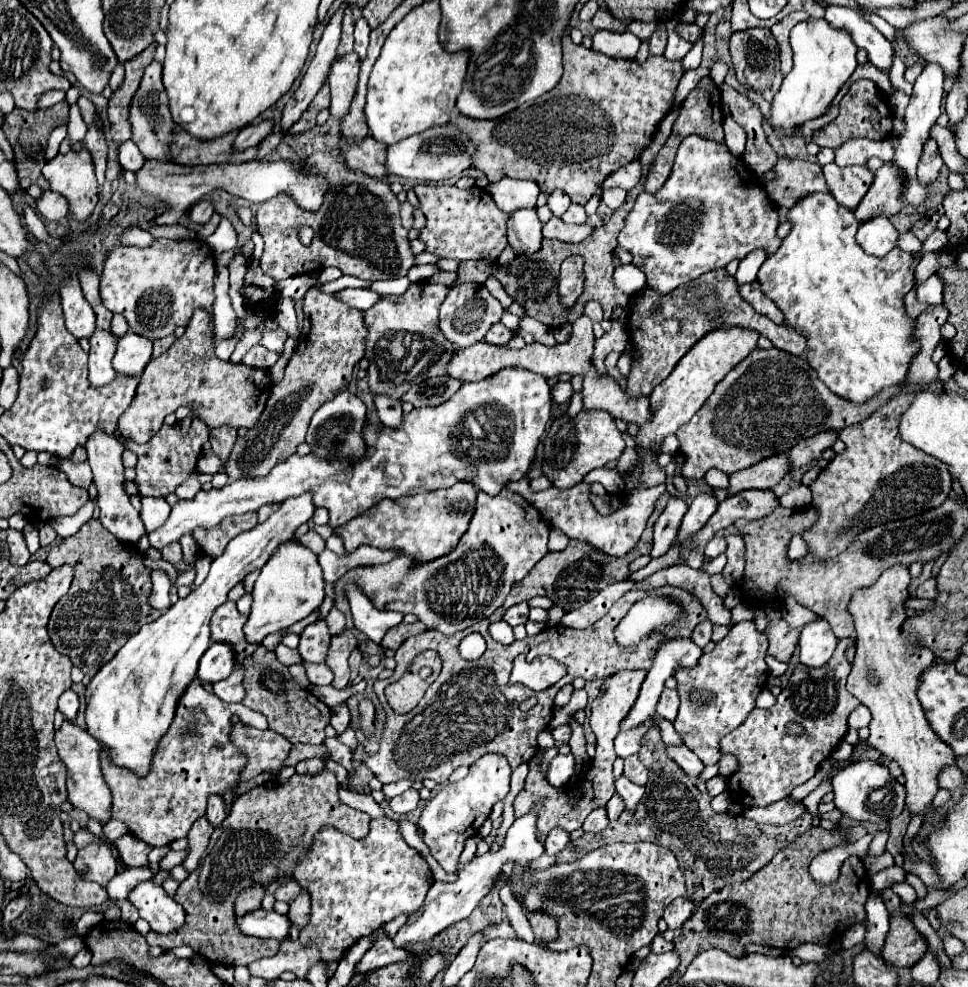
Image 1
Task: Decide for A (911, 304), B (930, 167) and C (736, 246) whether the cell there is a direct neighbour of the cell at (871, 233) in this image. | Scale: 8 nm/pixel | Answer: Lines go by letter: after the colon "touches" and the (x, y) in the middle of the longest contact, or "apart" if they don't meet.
A: apart
B: apart
C: apart

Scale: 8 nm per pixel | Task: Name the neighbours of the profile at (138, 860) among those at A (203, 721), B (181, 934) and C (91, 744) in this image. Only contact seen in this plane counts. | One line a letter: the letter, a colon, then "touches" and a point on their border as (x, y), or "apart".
A: touches (140, 840)
B: apart
C: apart

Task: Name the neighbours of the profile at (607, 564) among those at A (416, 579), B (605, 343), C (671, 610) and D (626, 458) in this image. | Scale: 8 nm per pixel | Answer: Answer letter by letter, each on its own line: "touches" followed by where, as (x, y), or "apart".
A: touches (522, 578)
B: apart
C: apart
D: apart

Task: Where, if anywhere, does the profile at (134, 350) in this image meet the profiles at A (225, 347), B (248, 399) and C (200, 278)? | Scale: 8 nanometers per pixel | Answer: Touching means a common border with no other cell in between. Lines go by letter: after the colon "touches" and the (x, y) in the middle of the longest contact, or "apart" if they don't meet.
A: apart
B: touches (145, 366)
C: touches (141, 335)

